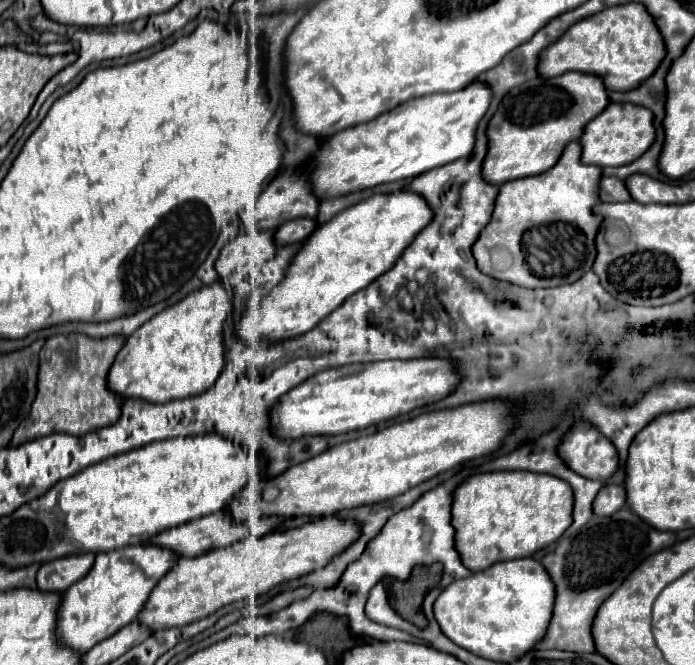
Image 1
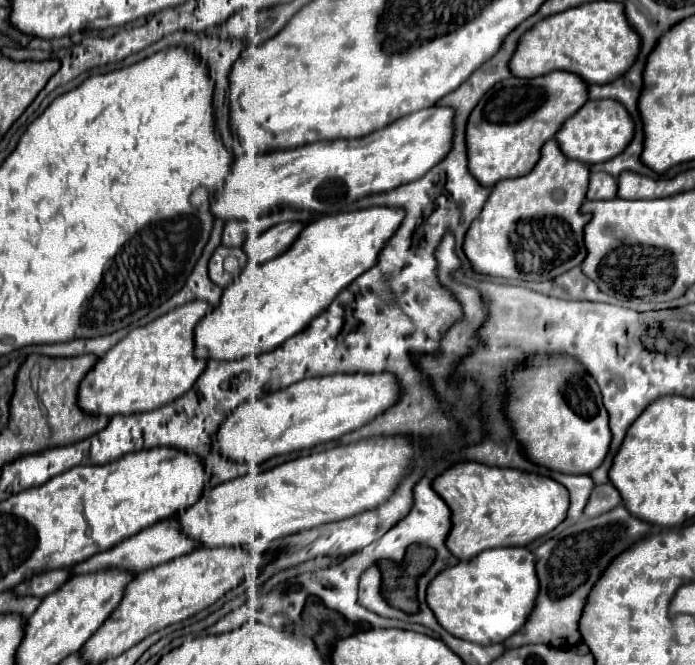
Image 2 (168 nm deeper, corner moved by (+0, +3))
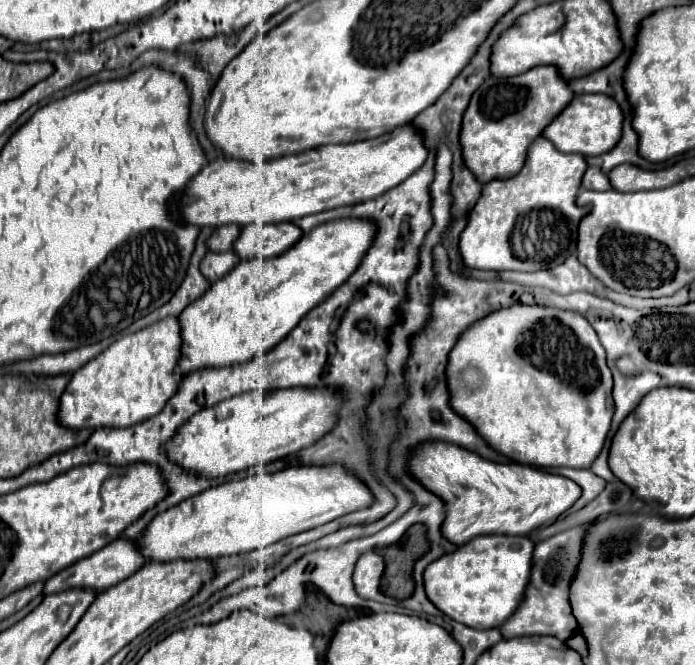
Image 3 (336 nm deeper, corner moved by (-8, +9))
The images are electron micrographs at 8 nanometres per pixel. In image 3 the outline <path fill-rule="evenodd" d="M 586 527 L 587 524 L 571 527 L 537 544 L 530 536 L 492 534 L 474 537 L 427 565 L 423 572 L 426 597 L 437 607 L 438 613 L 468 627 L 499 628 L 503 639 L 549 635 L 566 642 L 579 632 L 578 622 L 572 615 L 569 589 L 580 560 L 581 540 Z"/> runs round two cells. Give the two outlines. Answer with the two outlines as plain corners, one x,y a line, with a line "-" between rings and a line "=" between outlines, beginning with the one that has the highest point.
587,524
558,532
535,544
531,554
531,569
523,599
505,623
499,627
503,639
529,635
549,635
566,642
579,632
569,600
571,579
580,560
581,540
=
530,536
474,537
427,565
423,572
426,597
437,607
438,613
458,623
478,629
499,628
522,602
534,547

